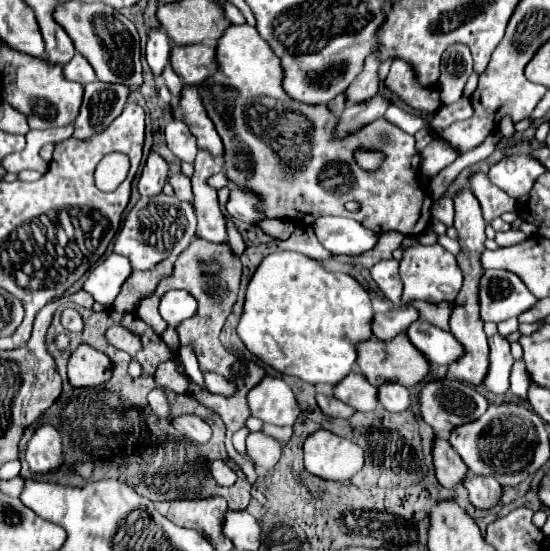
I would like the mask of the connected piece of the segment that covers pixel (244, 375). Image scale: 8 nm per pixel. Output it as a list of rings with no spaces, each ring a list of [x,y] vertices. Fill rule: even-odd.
[[[195,238],[191,242],[191,246],[177,258],[175,274],[171,274],[169,278],[163,278],[163,282],[157,286],[157,290],[147,300],[141,300],[137,316],[145,324],[149,324],[157,334],[163,334],[165,328],[167,328],[167,322],[159,314],[159,300],[161,300],[163,292],[173,290],[173,288],[185,288],[187,292],[191,292],[197,298],[199,310],[195,314],[195,318],[189,318],[189,320],[185,320],[185,322],[181,322],[177,326],[179,340],[181,342],[191,342],[191,346],[195,350],[195,356],[197,356],[197,362],[199,362],[199,368],[203,372],[217,372],[217,374],[225,376],[227,380],[233,380],[237,384],[237,394],[233,398],[225,398],[225,396],[219,396],[219,394],[211,394],[211,392],[199,390],[193,384],[191,384],[191,394],[203,406],[207,406],[207,408],[219,414],[226,426],[225,446],[228,458],[239,464],[239,468],[245,472],[249,482],[255,482],[257,480],[255,466],[253,466],[246,454],[242,456],[234,449],[232,437],[241,426],[245,426],[245,420],[251,416],[251,410],[249,410],[249,404],[247,404],[247,392],[263,380],[265,370],[255,360],[245,360],[245,358],[239,358],[239,356],[227,352],[225,346],[219,340],[221,328],[223,328],[223,324],[225,324],[227,316],[231,314],[231,308],[233,308],[233,304],[237,300],[239,284],[241,284],[241,260],[231,252],[229,242],[225,242],[225,244],[211,244],[211,242]]]

